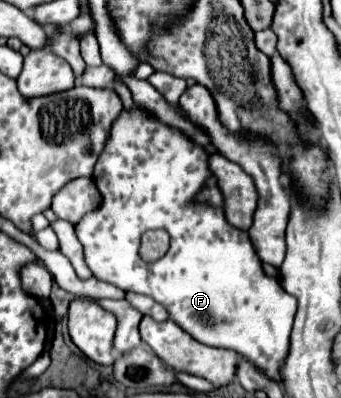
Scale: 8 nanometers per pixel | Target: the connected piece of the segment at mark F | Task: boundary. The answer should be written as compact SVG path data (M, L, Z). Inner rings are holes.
M134 108L132 112L122 110L112 126L106 148L94 166L94 180L102 192L102 204L76 224L76 234L84 246L86 264L98 280L110 282L124 292L152 296L194 340L206 346L234 350L252 362L258 372L280 382L280 366L290 348L296 300L280 286L278 278L270 278L262 272L262 262L254 256L248 232L230 226L220 208L192 202L210 176L206 160L208 154L186 140L182 132L170 130L140 108ZM156 228L166 228L170 232L170 248L156 262L140 262L140 236Z

